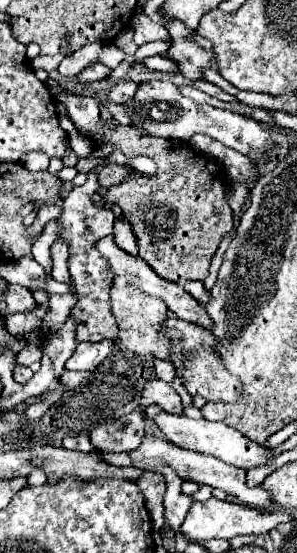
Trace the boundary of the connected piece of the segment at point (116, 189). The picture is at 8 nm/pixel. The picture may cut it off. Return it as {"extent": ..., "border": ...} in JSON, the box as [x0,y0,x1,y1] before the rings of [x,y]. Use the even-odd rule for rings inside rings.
{"extent":[79,118,233,282],"border":[[[99,118],[99,126],[93,132],[79,130],[79,136],[87,138],[91,146],[111,144],[127,158],[149,156],[157,164],[157,172],[147,176],[133,170],[123,182],[107,188],[103,202],[121,208],[137,238],[139,256],[159,276],[173,282],[203,281],[223,236],[233,228],[233,212],[225,200],[229,186],[225,172],[181,142],[141,136],[133,126],[117,126],[115,120],[111,120],[111,130],[113,134],[107,134],[105,122]],[[169,214],[173,222],[169,222]]]}

